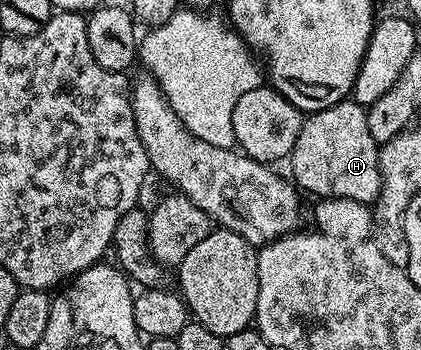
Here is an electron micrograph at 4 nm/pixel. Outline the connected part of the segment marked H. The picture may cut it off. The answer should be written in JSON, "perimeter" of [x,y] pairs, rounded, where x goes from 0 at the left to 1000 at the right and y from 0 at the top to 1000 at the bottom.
{"perimeter":[[[836,280],[765,317],[746,317],[722,343],[698,426],[684,443],[682,471],[696,486],[694,520],[717,549],[736,546],[762,569],[831,569],[886,586],[905,557],[905,426],[891,391],[881,391],[881,366],[872,360],[869,309],[841,291]]]}

